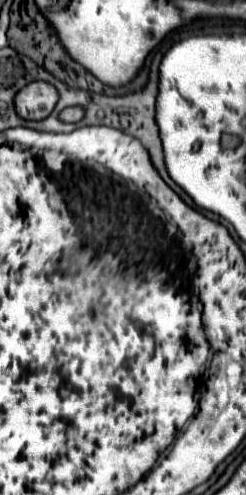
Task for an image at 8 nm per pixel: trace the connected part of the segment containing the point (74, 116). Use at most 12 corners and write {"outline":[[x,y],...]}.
{"outline":[[66,107],[60,119],[66,123],[78,123],[84,117],[82,107]]}

